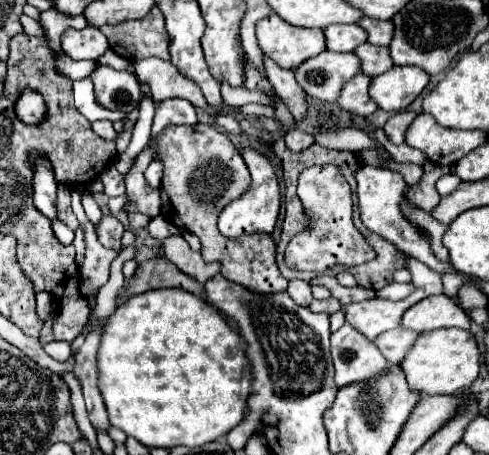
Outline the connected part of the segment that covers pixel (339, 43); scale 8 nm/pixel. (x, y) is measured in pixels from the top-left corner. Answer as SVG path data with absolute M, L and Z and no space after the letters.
M333 24L325 28L327 48L335 52L353 52L359 44L367 42L367 32L357 24Z

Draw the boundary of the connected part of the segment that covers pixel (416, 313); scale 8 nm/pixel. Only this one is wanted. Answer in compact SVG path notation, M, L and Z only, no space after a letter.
M437 294L411 306L403 314L403 326L417 332L429 332L451 326L467 330L471 326L471 318L453 298L445 294Z

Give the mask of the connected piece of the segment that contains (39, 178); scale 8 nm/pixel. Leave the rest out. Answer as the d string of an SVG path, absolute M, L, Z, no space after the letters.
M35 156L35 166L33 166L33 204L39 212L43 212L47 218L55 220L57 218L57 180L49 168L49 164L45 164L45 160L41 160L41 156Z

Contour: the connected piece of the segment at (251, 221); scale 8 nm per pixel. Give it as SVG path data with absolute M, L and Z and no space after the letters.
M245 144L241 148L241 156L251 172L251 184L241 198L229 202L219 214L219 230L223 236L229 236L229 238L237 238L253 232L273 232L273 226L277 222L279 208L281 208L281 190L279 190L279 180L277 180L273 162L251 144Z

